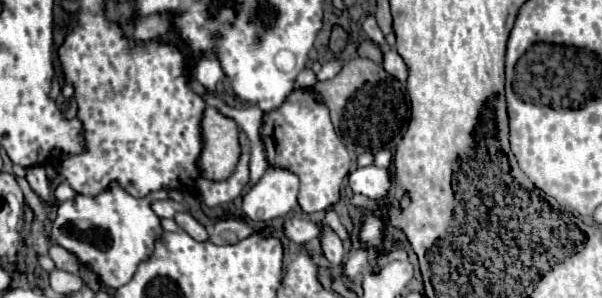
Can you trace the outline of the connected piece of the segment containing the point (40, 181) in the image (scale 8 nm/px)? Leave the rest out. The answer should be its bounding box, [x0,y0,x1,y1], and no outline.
[26,166,52,204]

